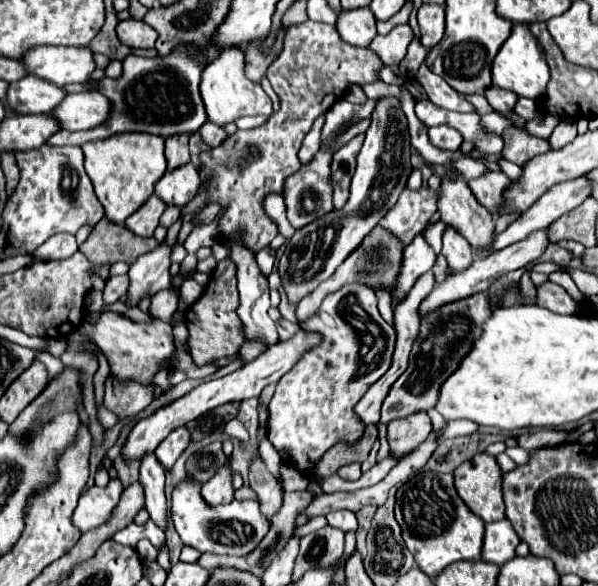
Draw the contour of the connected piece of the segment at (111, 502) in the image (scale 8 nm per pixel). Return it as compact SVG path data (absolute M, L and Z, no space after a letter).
M111 478L105 488L99 488L99 486L89 488L79 498L79 504L73 512L73 524L81 532L103 526L103 522L107 522L111 518L115 504L119 504L121 492L123 492L123 488L117 478Z

